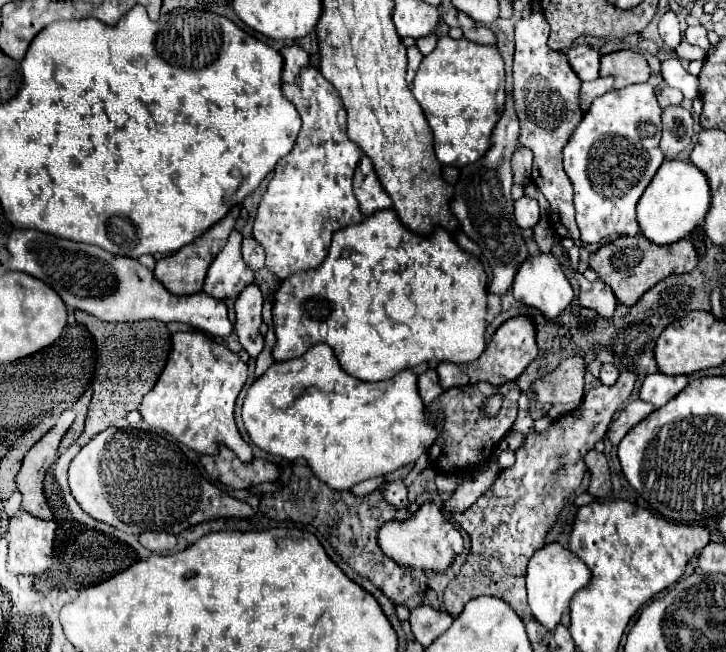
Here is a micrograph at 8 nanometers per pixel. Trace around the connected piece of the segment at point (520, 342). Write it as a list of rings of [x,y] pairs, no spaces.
[[[518,315],[508,319],[502,327],[506,327],[504,331],[496,331],[492,335],[492,339],[486,345],[486,351],[472,363],[468,365],[452,365],[452,363],[438,363],[436,373],[440,377],[440,385],[444,389],[448,387],[456,387],[456,385],[472,385],[478,381],[488,381],[492,385],[502,385],[506,381],[512,381],[516,377],[522,375],[522,371],[526,369],[526,365],[536,357],[536,331],[534,325],[528,317]]]

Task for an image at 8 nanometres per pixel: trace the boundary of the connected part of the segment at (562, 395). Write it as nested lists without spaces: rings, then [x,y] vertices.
[[[582,355],[564,359],[552,373],[534,383],[540,403],[578,403],[584,397],[584,375],[588,365]]]

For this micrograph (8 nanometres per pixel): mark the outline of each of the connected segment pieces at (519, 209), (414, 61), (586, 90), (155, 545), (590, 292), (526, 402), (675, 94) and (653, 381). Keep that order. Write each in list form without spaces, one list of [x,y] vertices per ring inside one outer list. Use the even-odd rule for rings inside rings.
[[[522,197],[514,203],[514,217],[520,229],[534,229],[534,225],[540,221],[540,207],[536,199]]]
[[[408,47],[408,73],[406,73],[406,81],[408,81],[408,85],[412,83],[414,73],[418,71],[418,65],[420,65],[422,57],[424,57],[424,55],[418,51],[418,47]]]
[[[600,77],[600,79],[596,79],[596,81],[582,83],[582,89],[580,89],[580,109],[582,109],[582,111],[588,111],[590,103],[592,103],[596,97],[612,91],[612,83],[614,83],[612,77],[606,77],[606,79]]]
[[[148,531],[148,533],[142,533],[138,537],[138,541],[152,553],[164,553],[164,551],[170,551],[174,549],[176,545],[176,537],[170,535],[170,533],[164,533],[164,531]]]
[[[578,275],[578,281],[580,281],[580,295],[578,295],[580,305],[596,311],[598,317],[612,317],[618,305],[612,289],[602,281],[590,283],[582,275]]]
[[[522,391],[522,395],[518,397],[518,419],[512,425],[512,431],[516,433],[530,433],[534,429],[534,419],[530,417],[530,395],[526,391]]]
[[[660,83],[660,87],[656,89],[656,97],[658,97],[658,103],[660,107],[668,107],[668,105],[680,105],[682,103],[682,93],[678,89],[672,89],[668,87],[666,83]]]
[[[652,373],[640,385],[640,399],[648,401],[656,407],[662,407],[670,399],[674,399],[686,385],[688,385],[688,377],[684,377],[684,375],[670,377],[670,375],[662,375],[662,373]]]

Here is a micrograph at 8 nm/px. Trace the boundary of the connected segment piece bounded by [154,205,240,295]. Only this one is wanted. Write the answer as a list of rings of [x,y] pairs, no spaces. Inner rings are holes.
[[[236,205],[226,217],[222,217],[216,225],[212,225],[202,237],[198,237],[196,241],[192,241],[190,245],[182,247],[178,253],[172,253],[168,257],[162,257],[156,267],[154,267],[154,277],[156,281],[160,281],[170,293],[174,295],[190,295],[190,293],[198,293],[202,291],[202,283],[204,283],[204,277],[206,277],[206,271],[210,267],[210,263],[214,261],[216,253],[220,253],[220,249],[226,245],[226,239],[228,235],[232,233],[234,229],[234,223],[238,219],[238,213],[240,213],[240,205]]]

